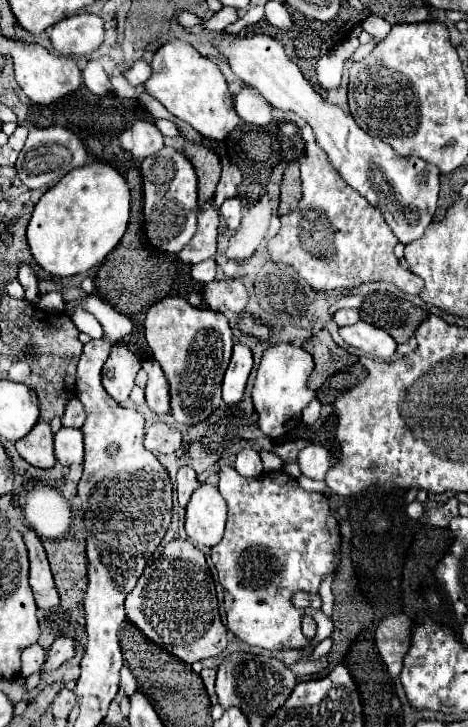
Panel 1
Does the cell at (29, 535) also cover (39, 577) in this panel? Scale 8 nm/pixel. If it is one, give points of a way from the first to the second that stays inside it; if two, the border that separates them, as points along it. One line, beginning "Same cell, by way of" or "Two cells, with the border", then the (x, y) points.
Same cell, by way of (32, 556)

